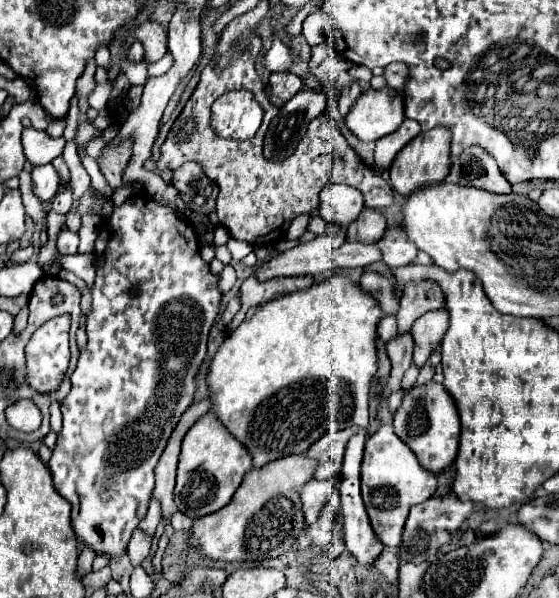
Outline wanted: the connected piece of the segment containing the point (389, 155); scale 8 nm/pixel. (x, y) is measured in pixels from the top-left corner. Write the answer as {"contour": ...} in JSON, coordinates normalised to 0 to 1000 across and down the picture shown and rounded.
{"contour":[[[723,199],[723,209],[716,209],[716,216],[708,216],[708,222],[698,222],[694,229],[683,229],[680,236],[673,236],[673,249],[669,249],[669,273],[680,286],[691,286],[698,279],[698,273],[705,269],[705,263],[712,259],[712,253],[737,236],[737,229],[744,229],[751,222],[751,209],[737,199]]]}

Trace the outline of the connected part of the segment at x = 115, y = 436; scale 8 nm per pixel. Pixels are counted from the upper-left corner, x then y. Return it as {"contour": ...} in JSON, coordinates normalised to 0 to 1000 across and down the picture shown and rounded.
{"contour":[[[250,319],[247,329],[233,329],[215,346],[204,346],[193,370],[182,373],[182,383],[179,383],[175,400],[172,400],[168,426],[172,426],[175,453],[172,453],[172,470],[168,470],[168,480],[165,480],[165,520],[154,533],[157,577],[143,590],[140,614],[132,617],[132,624],[125,630],[129,651],[125,651],[122,664],[114,667],[114,674],[107,681],[114,711],[111,711],[107,727],[104,727],[100,747],[93,754],[93,768],[86,771],[86,781],[93,788],[100,821],[118,838],[125,838],[125,844],[129,844],[129,881],[132,881],[132,891],[140,895],[140,901],[147,908],[154,908],[157,915],[165,915],[172,925],[193,925],[204,935],[211,935],[215,928],[225,925],[225,911],[233,905],[236,888],[247,881],[247,875],[258,868],[258,861],[265,855],[265,841],[268,841],[272,818],[275,818],[275,781],[279,781],[279,774],[283,774],[311,714],[315,714],[315,707],[322,704],[322,694],[340,681],[340,674],[347,667],[351,627],[354,627],[358,610],[361,610],[365,594],[369,594],[372,557],[376,557],[376,547],[383,543],[383,537],[394,523],[394,510],[397,510],[397,490],[390,483],[394,463],[376,453],[372,440],[358,430],[354,416],[358,416],[358,403],[354,403],[354,390],[343,380],[343,373],[326,366],[311,349],[286,343],[275,329],[268,329],[258,319]]]}

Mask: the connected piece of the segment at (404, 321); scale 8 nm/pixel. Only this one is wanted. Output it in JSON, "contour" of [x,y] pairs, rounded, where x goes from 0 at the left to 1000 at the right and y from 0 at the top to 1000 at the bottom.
{"contour":[[[733,470],[719,483],[716,517],[708,523],[712,530],[712,554],[723,557],[737,547],[737,540],[773,520],[787,517],[798,507],[798,493],[791,480],[780,470]]]}

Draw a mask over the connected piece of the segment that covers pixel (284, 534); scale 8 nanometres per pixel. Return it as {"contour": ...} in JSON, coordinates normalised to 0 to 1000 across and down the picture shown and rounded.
{"contour":[[[522,761],[444,788],[422,831],[401,851],[347,871],[343,911],[354,911],[369,931],[401,938],[469,938],[515,925],[544,888],[537,818],[562,801],[565,781],[565,768],[555,768],[551,761]]]}

